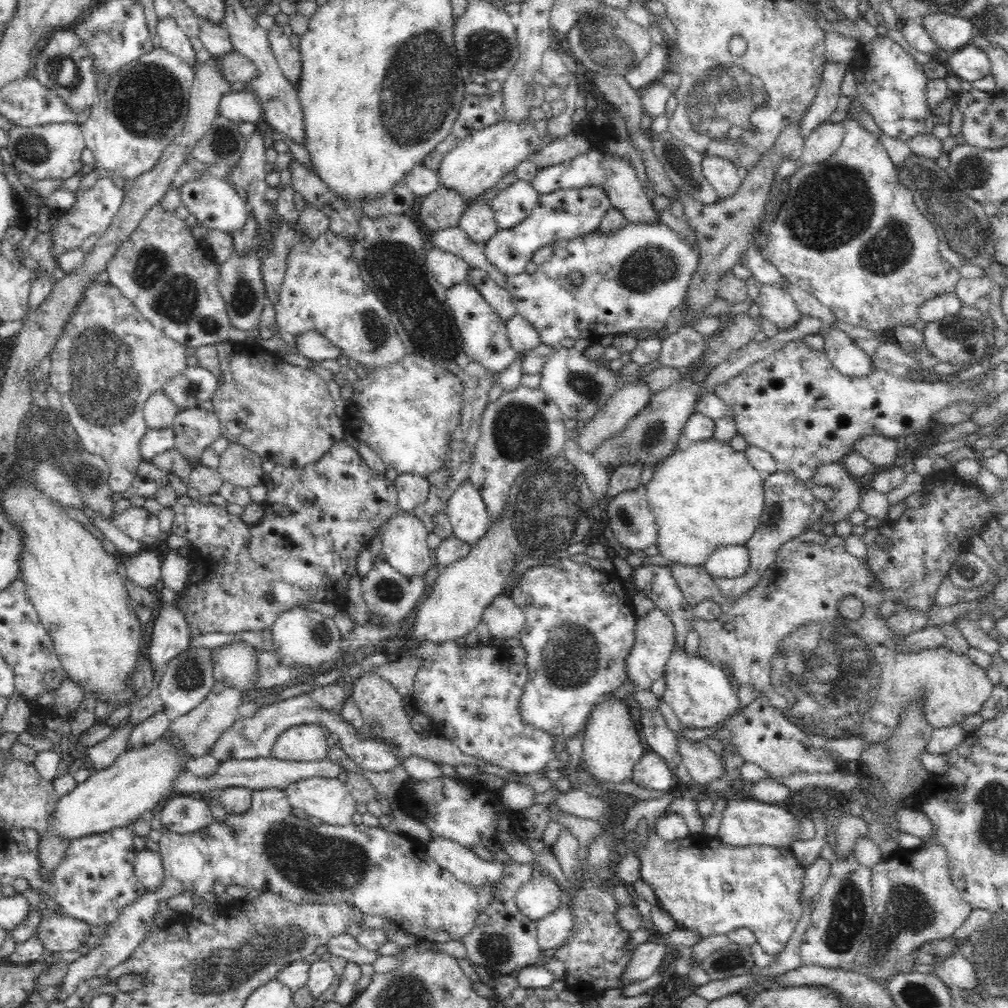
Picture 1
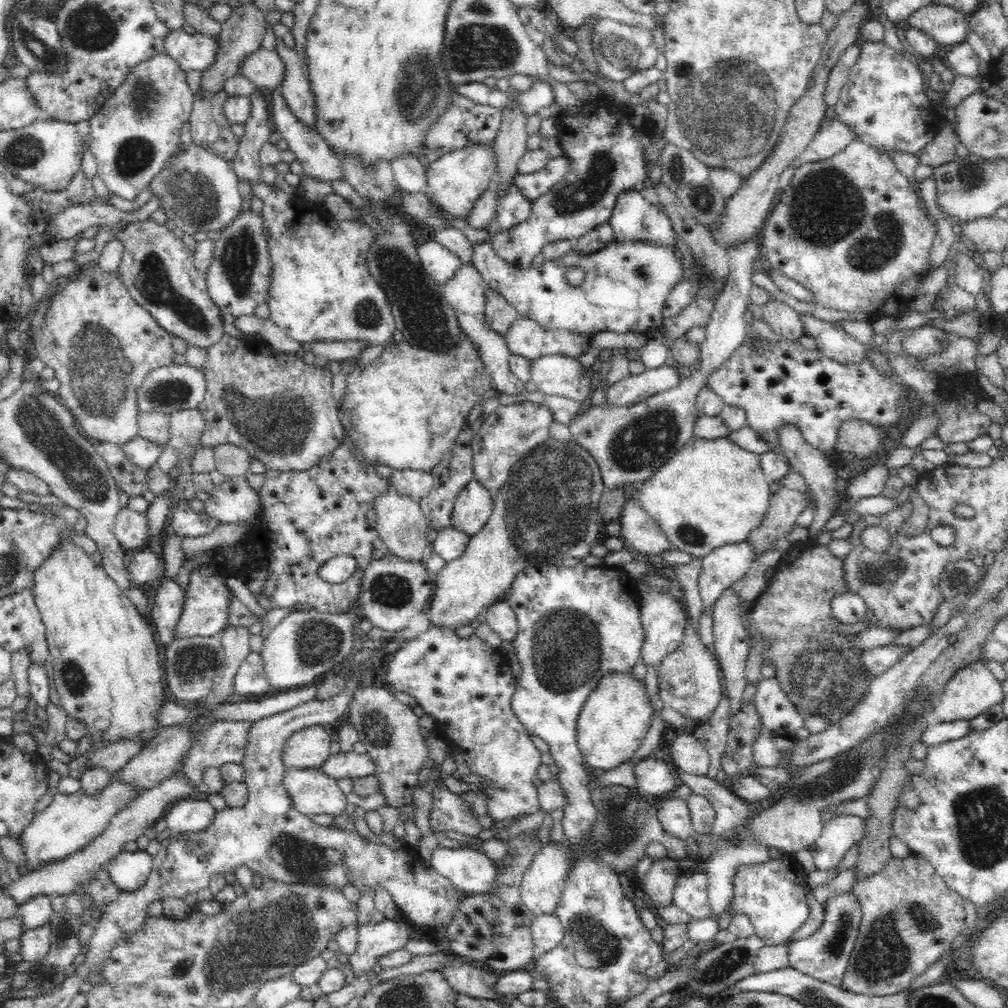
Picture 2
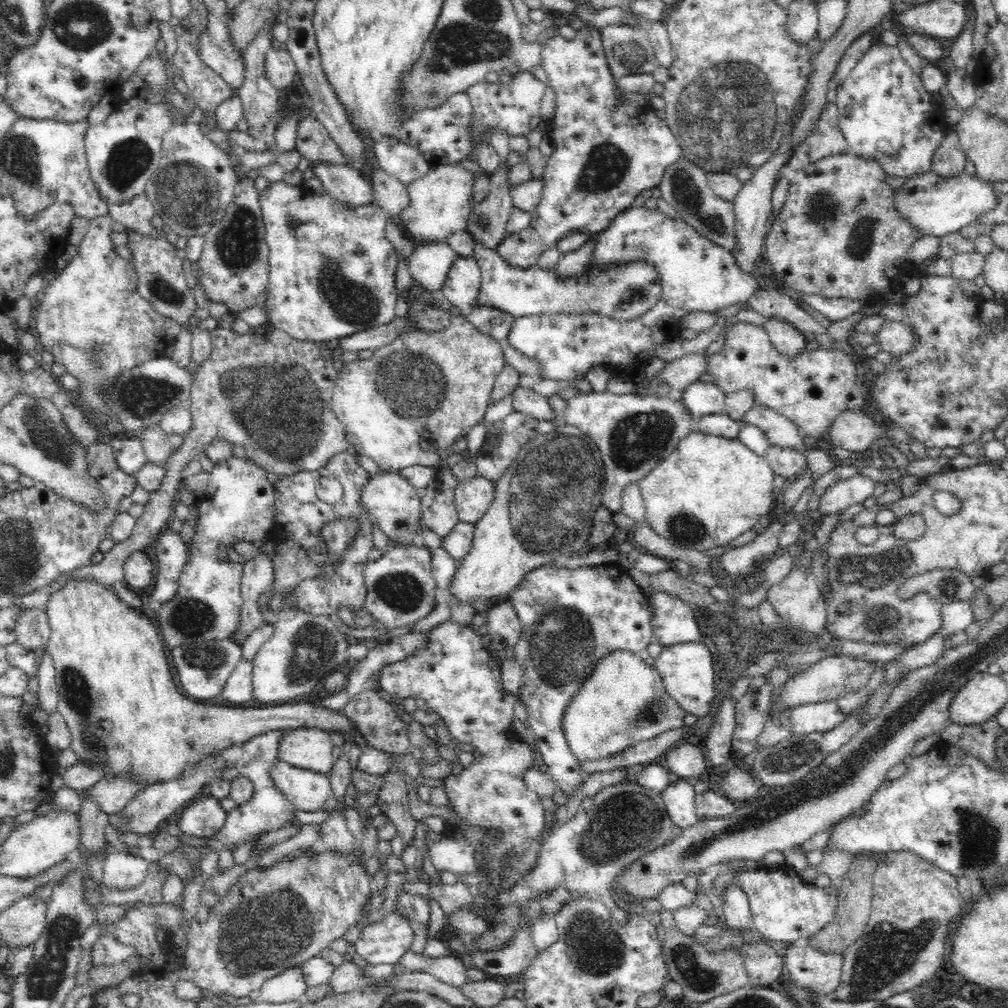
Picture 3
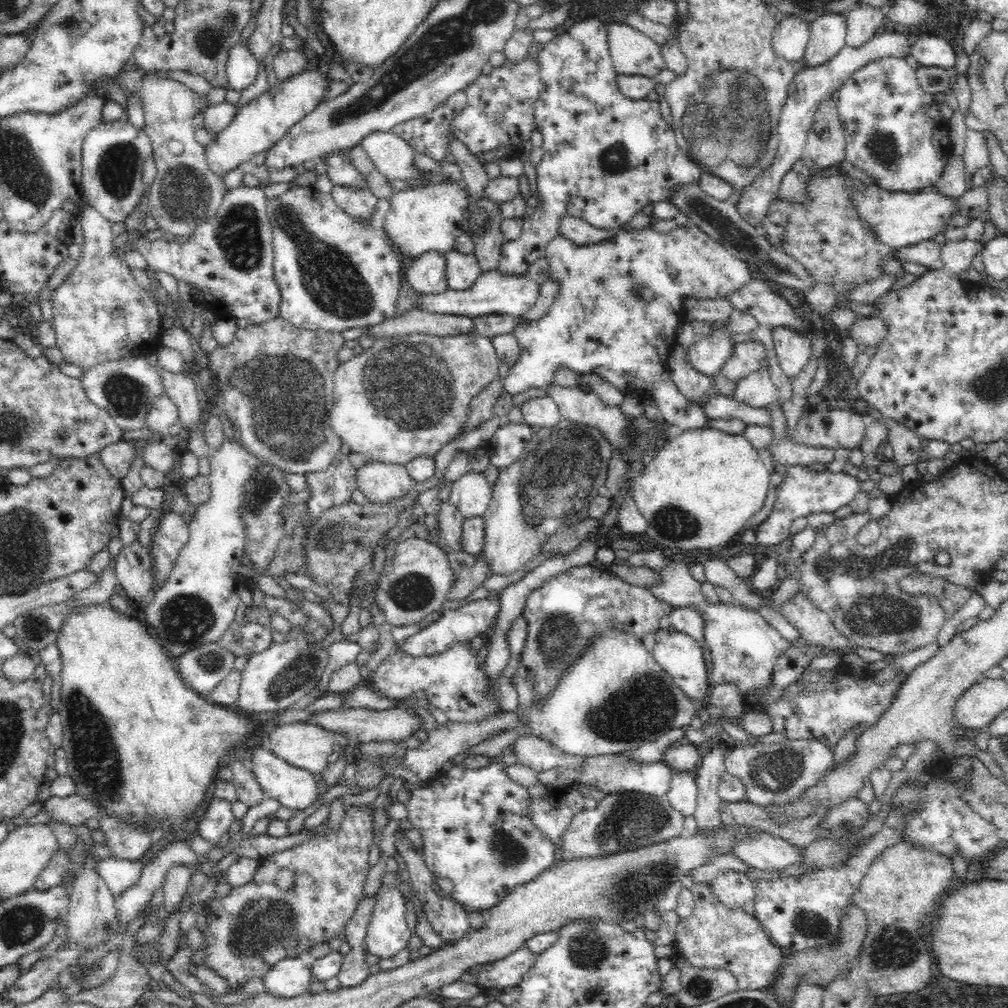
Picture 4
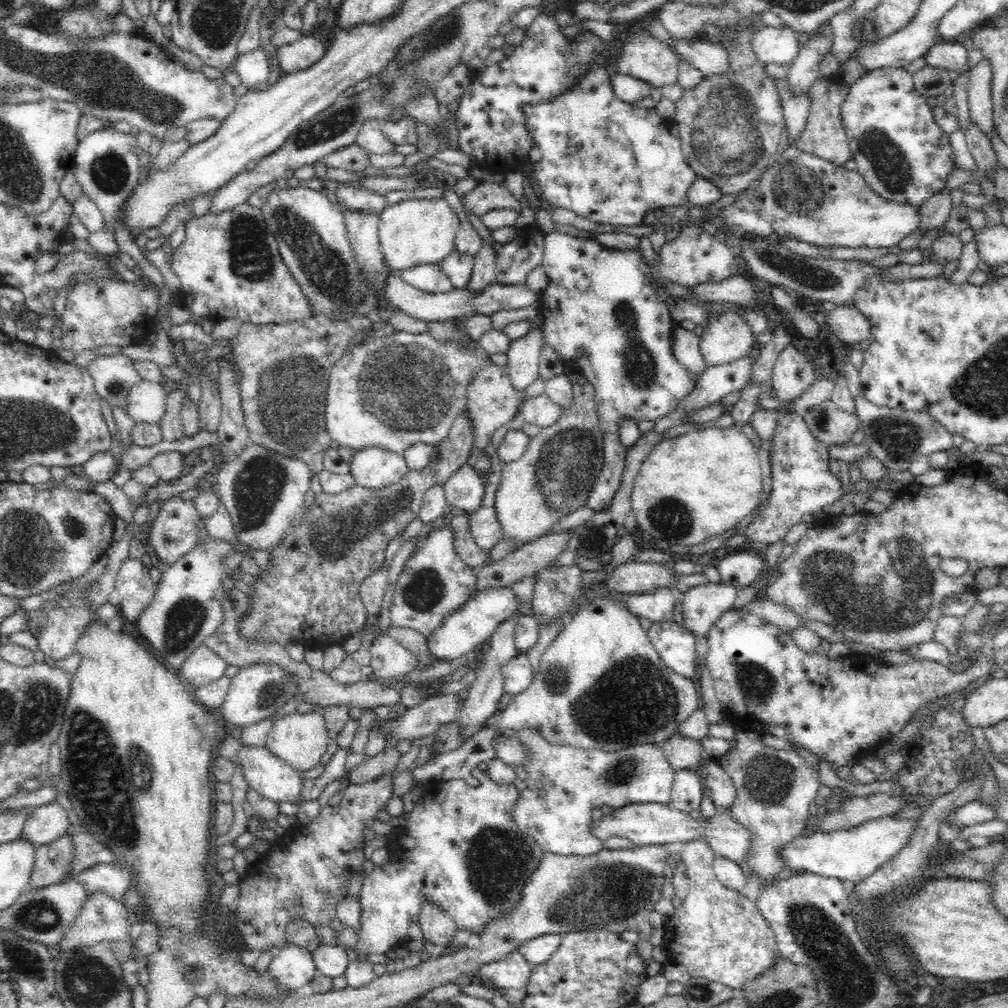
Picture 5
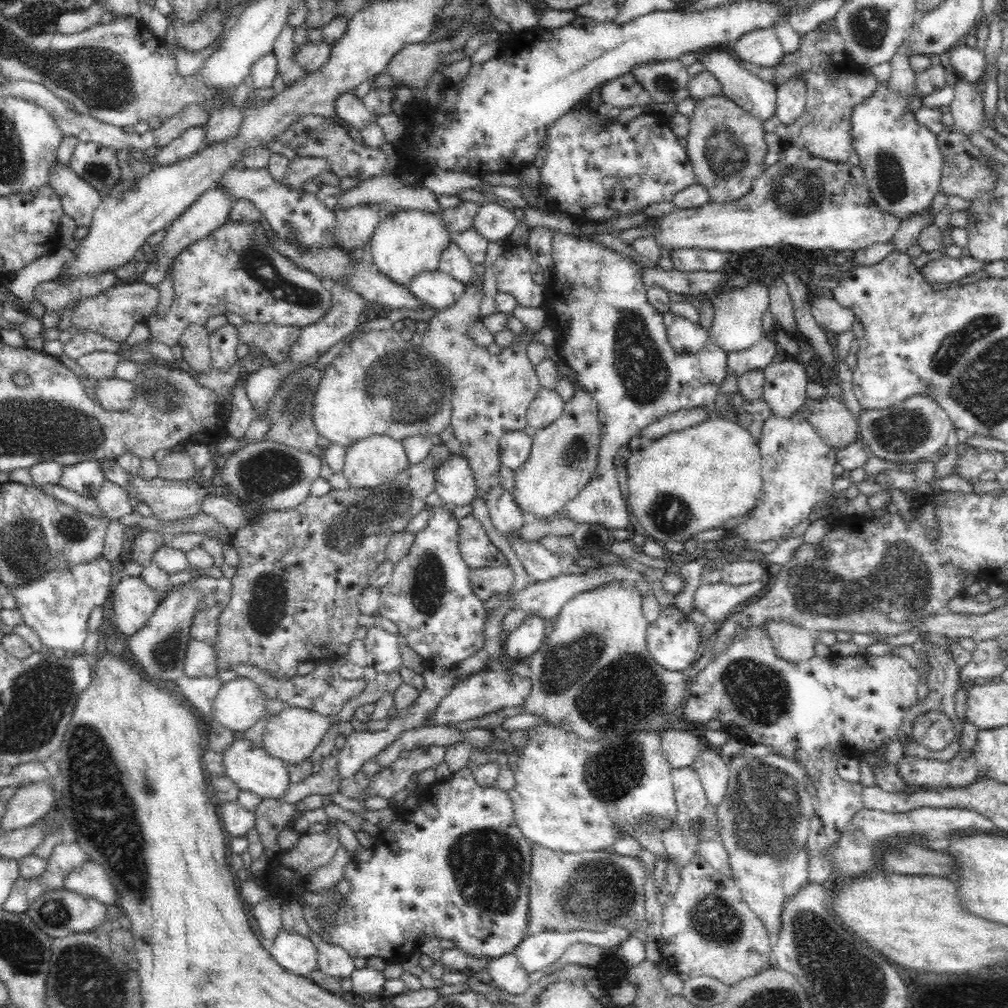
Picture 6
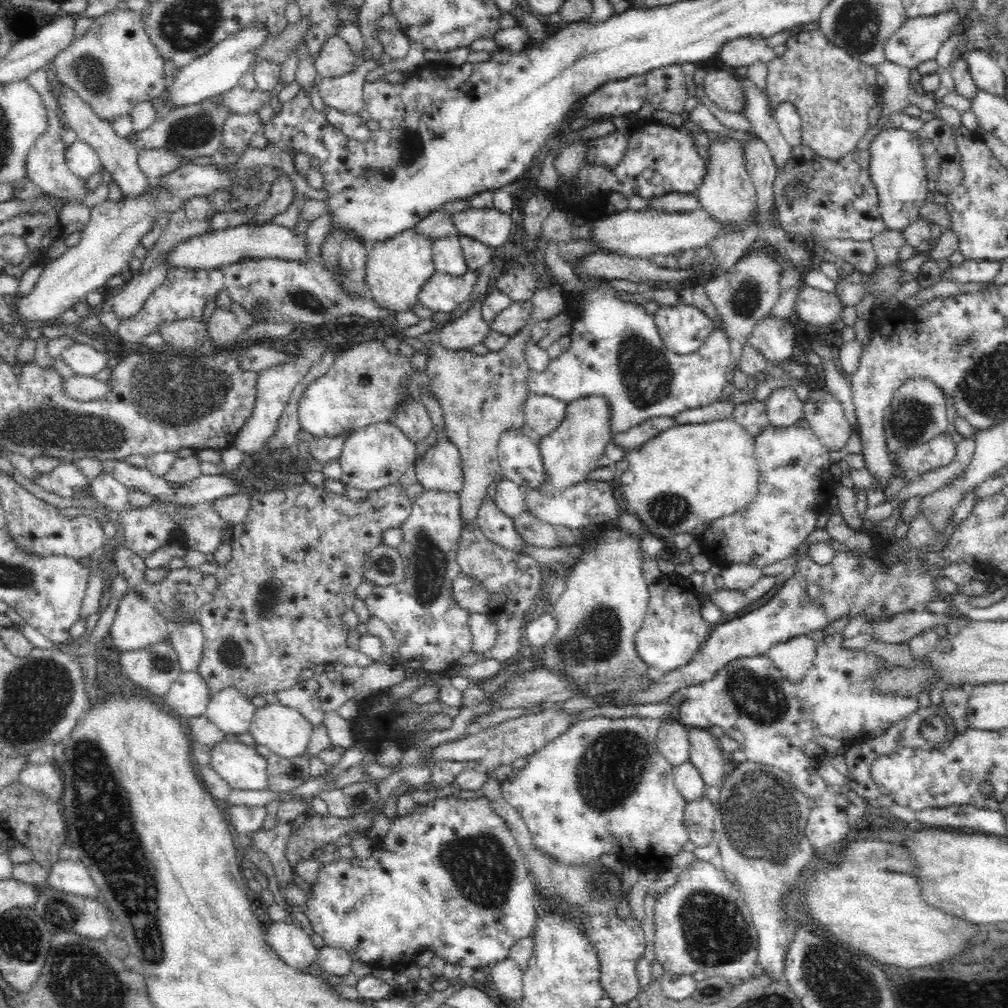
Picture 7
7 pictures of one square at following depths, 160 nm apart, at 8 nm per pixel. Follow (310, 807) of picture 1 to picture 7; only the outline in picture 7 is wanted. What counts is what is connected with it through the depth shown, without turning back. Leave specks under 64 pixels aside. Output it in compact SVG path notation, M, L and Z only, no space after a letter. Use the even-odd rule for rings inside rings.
M222 741L211 748L209 764L229 785L240 790L267 789L267 760L241 741Z

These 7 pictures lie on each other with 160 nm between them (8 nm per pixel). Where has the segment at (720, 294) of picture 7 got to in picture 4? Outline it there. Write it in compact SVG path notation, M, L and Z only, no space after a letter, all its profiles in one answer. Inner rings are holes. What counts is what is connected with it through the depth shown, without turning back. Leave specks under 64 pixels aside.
M724 325L719 326L712 331L712 334L698 338L692 346L687 347L686 356L684 357L686 357L686 361L688 361L694 369L698 370L698 372L706 376L712 376L718 373L720 368L722 368L722 364L730 358L734 344L732 338L730 338L730 333L724 329Z

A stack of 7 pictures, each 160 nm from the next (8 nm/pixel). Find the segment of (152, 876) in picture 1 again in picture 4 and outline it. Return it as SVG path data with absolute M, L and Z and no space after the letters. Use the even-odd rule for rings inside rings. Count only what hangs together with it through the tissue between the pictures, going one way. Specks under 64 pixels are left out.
M112 856L98 860L96 866L98 874L116 898L121 897L125 890L138 882L145 862L146 859L128 860Z

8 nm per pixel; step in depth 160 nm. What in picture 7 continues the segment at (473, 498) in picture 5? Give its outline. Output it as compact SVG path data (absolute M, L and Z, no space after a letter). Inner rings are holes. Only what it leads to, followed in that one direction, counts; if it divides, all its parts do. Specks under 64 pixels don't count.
M449 440L432 446L415 462L418 483L426 490L450 492L460 496L464 486L464 472L458 448Z

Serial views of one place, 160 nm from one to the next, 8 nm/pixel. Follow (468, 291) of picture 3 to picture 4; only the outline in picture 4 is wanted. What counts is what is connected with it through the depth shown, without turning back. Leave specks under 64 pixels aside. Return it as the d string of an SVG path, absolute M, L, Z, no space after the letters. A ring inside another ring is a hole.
M452 249L445 253L445 259L447 288L450 290L469 289L482 274L474 253L462 254Z

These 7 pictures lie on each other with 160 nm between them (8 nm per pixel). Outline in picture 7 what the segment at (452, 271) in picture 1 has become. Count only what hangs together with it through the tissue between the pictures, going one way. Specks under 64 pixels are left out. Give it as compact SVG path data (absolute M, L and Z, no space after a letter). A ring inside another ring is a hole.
M470 270L462 276L436 271L422 284L418 302L434 312L452 313L469 300L475 284L476 276Z

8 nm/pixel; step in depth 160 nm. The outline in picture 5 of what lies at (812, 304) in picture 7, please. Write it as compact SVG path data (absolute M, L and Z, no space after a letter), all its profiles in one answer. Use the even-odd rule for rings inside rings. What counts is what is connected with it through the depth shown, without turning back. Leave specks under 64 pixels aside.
M846 305L836 306L831 312L826 312L827 326L840 340L847 344L854 344L868 340L871 333L871 324L868 318L856 307Z

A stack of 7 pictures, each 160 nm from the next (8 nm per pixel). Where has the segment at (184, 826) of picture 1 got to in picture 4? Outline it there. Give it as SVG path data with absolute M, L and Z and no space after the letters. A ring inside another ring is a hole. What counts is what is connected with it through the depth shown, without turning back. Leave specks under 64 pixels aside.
M212 797L203 816L196 818L196 832L212 844L217 843L222 834L236 818L233 815L231 804L218 797Z

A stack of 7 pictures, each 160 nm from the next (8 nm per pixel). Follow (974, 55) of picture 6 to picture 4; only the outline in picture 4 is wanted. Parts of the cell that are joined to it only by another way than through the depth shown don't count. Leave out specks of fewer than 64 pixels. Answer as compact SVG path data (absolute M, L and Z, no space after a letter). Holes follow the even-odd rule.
M923 33L916 36L910 54L922 66L946 68L953 72L956 54L952 46L937 35Z

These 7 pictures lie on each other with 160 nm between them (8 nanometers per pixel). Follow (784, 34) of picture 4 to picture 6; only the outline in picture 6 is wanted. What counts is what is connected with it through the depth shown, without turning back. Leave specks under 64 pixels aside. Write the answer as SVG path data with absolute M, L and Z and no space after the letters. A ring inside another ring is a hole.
M775 28L754 29L729 45L728 49L739 60L745 60L758 66L775 67L785 56L780 38Z

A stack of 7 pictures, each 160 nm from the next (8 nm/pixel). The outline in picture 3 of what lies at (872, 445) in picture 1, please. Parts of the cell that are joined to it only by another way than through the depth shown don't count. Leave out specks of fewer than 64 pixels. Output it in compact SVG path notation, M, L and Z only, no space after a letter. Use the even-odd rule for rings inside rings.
M846 411L834 419L834 424L828 432L828 442L832 443L833 448L860 454L884 432L885 430L875 424L870 416L857 411Z

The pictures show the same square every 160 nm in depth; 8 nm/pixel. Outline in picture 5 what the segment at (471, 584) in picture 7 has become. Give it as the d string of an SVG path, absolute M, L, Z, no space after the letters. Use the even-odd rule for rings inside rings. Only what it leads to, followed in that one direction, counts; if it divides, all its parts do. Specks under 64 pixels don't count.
M573 528L564 532L550 532L537 541L518 547L496 564L483 566L475 571L477 590L508 587L512 582L548 567L565 550L572 533Z

